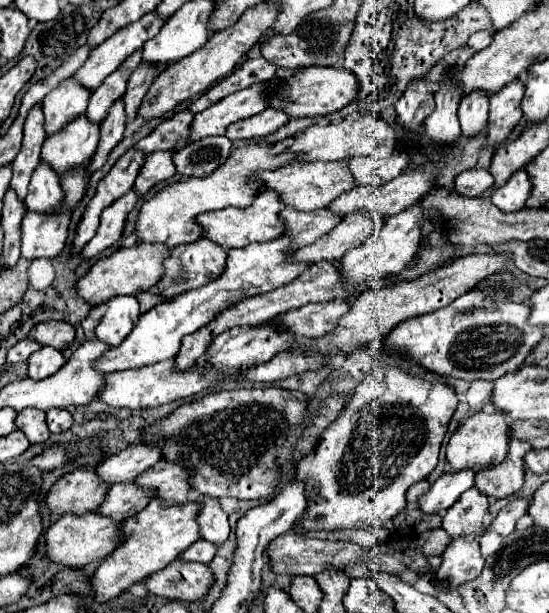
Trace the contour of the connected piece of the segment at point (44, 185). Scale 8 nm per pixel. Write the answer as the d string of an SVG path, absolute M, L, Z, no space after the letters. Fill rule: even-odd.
M38 164L38 168L32 174L26 206L34 212L58 212L62 204L64 192L60 186L60 176L52 168L46 168L46 164Z

